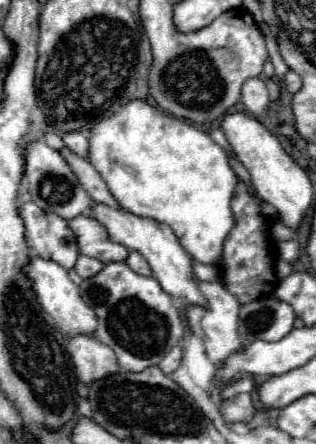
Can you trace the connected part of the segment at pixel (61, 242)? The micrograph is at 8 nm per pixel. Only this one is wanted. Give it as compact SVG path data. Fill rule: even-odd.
M24 203L20 207L20 217L24 221L26 245L40 257L46 255L64 269L72 269L78 259L76 237L68 227L68 221L38 209L38 205Z

